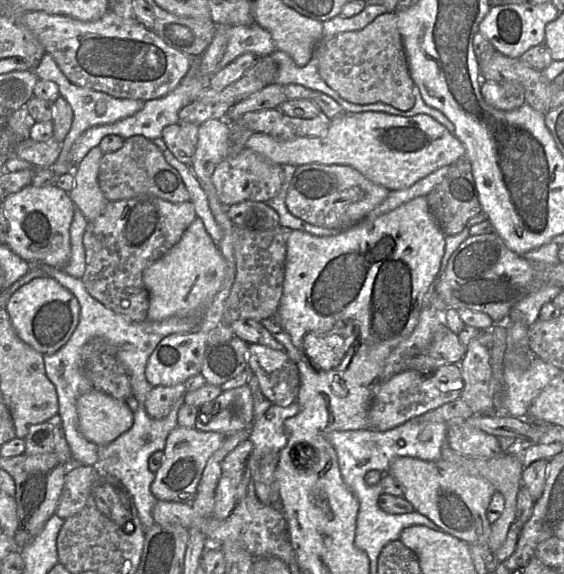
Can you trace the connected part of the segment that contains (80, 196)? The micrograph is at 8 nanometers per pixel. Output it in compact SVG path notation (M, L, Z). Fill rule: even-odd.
M92 148L74 170L74 186L69 195L75 205L88 221L97 218L106 208L107 200L100 189L98 173L102 150Z

